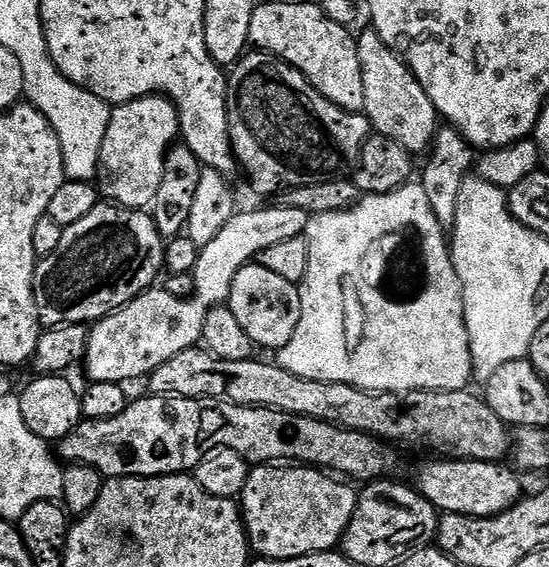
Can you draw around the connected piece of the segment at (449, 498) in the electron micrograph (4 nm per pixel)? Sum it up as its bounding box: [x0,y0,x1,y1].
[414,460,526,517]

